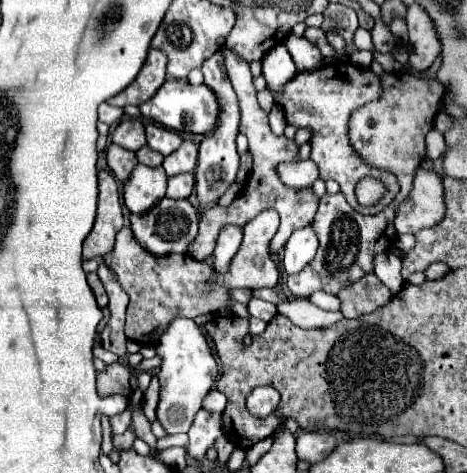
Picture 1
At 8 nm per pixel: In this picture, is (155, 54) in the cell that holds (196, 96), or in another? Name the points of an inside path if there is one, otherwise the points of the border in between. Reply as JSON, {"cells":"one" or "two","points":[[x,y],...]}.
{"cells":"two","points":[[139,106],[149,101],[164,84],[164,81],[167,81],[168,77]]}

